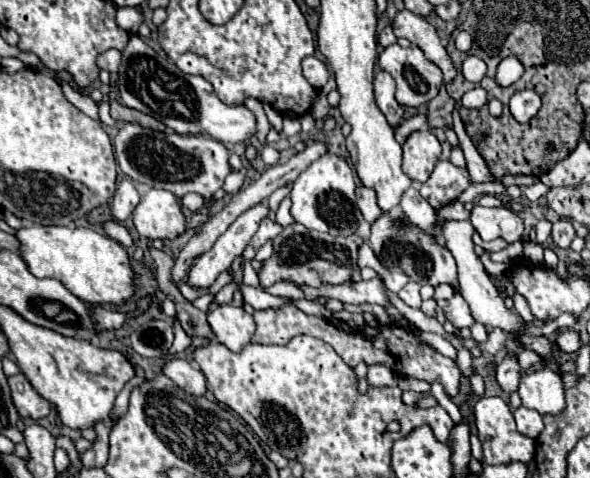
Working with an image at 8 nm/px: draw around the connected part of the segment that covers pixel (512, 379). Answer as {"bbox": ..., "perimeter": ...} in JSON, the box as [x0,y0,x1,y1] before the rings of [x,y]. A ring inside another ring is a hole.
{"bbox":[496,356,522,392],"perimeter":[[[506,356],[496,370],[496,382],[504,392],[516,392],[522,380],[522,368],[516,362],[516,356]]]}

